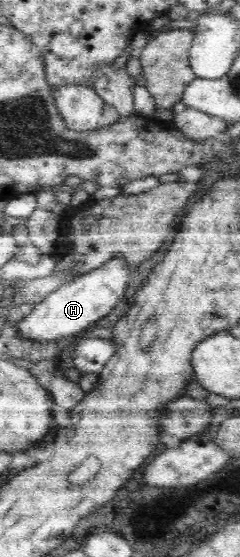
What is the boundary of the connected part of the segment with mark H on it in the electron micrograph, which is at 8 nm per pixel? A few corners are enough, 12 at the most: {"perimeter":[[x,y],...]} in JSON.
{"perimeter":[[115,259],[36,303],[19,332],[69,338],[123,300],[132,270]]}

